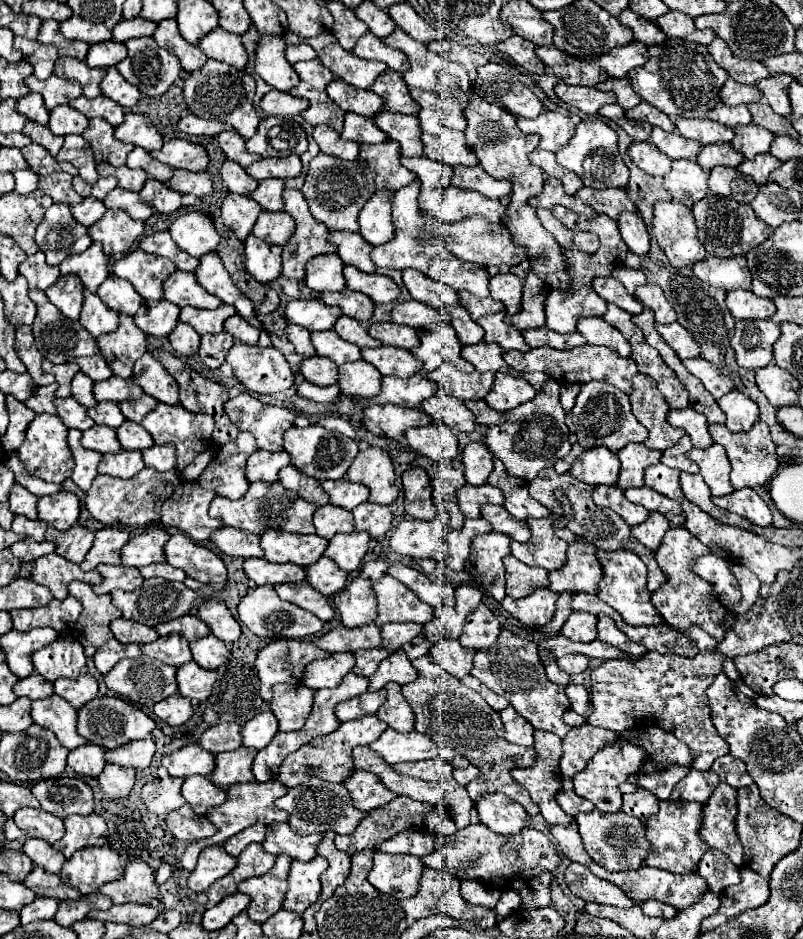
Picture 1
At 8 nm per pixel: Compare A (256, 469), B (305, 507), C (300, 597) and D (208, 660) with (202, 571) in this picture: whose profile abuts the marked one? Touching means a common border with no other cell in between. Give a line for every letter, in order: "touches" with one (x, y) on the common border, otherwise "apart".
A: apart
B: apart
C: apart
D: apart

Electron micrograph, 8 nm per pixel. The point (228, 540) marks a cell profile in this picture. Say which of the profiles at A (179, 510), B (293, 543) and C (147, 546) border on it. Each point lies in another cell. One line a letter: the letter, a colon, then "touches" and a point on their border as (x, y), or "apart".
A: touches (215, 531)
B: touches (261, 546)
C: apart

